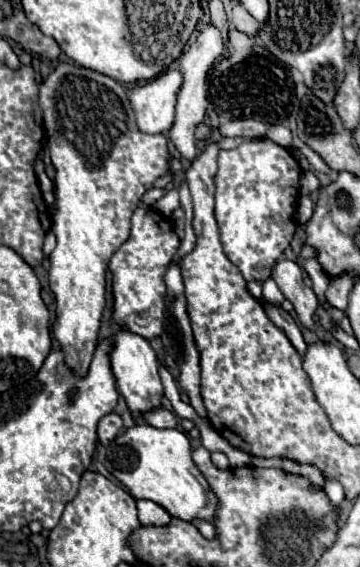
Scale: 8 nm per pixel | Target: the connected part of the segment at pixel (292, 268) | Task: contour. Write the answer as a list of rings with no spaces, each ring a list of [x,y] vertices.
[[[285,259],[285,261],[279,261],[273,267],[271,279],[277,283],[281,293],[293,303],[299,321],[307,329],[315,331],[313,315],[317,315],[317,303],[319,301],[317,301],[313,289],[305,287],[305,283],[303,283],[303,269],[297,263]]]

